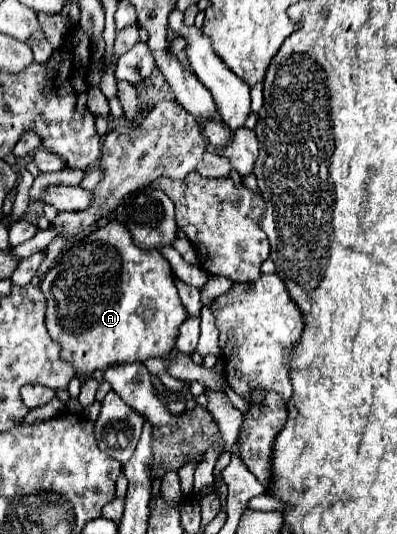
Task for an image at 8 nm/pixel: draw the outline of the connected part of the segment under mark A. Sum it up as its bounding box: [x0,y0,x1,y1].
[41,221,187,379]

